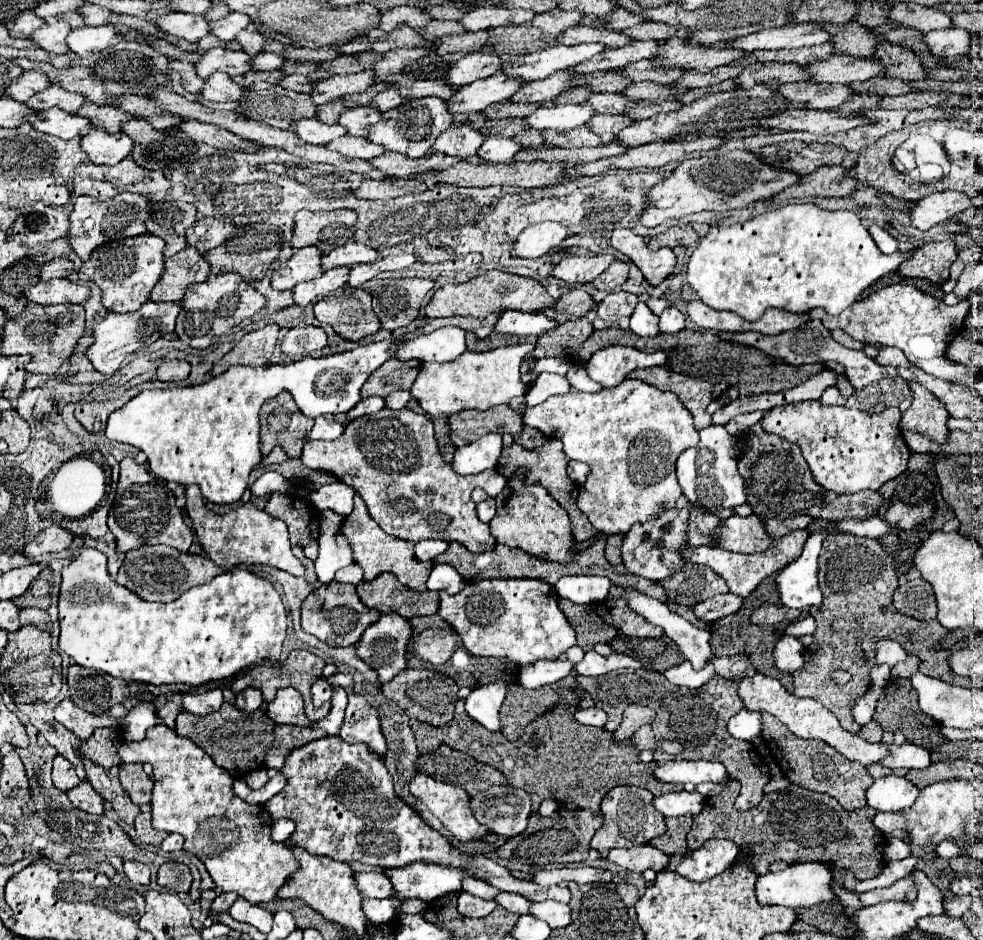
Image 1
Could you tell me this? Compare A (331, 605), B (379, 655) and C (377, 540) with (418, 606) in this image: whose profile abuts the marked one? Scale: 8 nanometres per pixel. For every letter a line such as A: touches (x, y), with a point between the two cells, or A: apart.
A: touches (366, 604)
B: touches (397, 614)
C: touches (397, 580)

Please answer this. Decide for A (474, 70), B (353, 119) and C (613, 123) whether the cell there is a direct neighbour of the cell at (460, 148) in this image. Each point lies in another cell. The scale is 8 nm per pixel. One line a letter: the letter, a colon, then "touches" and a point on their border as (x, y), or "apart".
A: apart
B: apart
C: apart

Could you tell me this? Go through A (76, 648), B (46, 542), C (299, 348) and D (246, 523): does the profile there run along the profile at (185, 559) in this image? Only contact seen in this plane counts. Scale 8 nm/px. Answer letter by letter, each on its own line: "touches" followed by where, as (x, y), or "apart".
A: touches (159, 601)
B: apart
C: apart
D: touches (215, 562)

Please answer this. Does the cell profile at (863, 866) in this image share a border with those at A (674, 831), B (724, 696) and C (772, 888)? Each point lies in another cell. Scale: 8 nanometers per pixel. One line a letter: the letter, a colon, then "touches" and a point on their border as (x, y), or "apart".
A: touches (687, 834)
B: touches (750, 808)
C: touches (810, 861)

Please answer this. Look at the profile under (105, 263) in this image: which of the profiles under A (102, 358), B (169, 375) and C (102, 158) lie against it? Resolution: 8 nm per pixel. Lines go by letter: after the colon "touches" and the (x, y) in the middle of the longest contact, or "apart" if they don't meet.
A: touches (127, 311)
B: apart
C: apart

